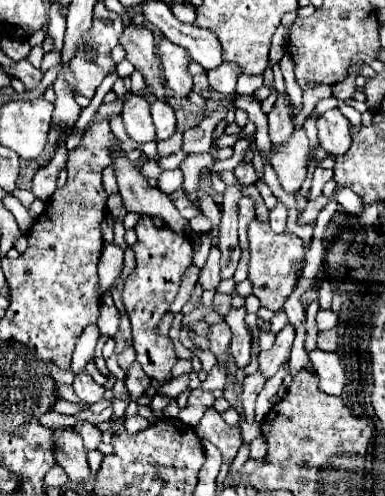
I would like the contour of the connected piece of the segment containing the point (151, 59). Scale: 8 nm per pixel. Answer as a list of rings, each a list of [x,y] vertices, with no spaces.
[[[127,26],[121,36],[121,44],[127,50],[127,60],[139,70],[147,82],[147,86],[153,90],[157,100],[167,102],[165,94],[165,82],[161,76],[161,62],[157,58],[157,46],[153,32],[147,26]]]

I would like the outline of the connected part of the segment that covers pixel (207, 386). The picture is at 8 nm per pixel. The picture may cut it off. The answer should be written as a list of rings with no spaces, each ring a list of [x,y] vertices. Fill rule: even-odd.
[[[215,366],[215,368],[209,372],[207,380],[201,384],[201,388],[203,388],[203,390],[207,390],[207,392],[213,392],[213,390],[223,390],[225,380],[227,380],[225,370],[223,370],[223,368],[219,368],[219,366]]]

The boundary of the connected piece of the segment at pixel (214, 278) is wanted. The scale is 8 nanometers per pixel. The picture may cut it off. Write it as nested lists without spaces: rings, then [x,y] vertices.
[[[213,245],[209,253],[209,258],[207,258],[207,262],[205,262],[205,266],[203,266],[201,274],[199,274],[199,282],[197,284],[201,286],[201,290],[217,290],[219,282],[221,282],[219,250],[217,250],[216,245]]]

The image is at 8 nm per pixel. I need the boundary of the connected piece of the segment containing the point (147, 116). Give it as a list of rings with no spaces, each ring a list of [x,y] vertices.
[[[121,80],[115,82],[113,90],[119,98],[123,98],[123,114],[121,116],[123,116],[123,124],[125,124],[127,134],[139,144],[151,142],[155,136],[155,128],[151,122],[151,112],[149,112],[147,100],[125,90]]]

